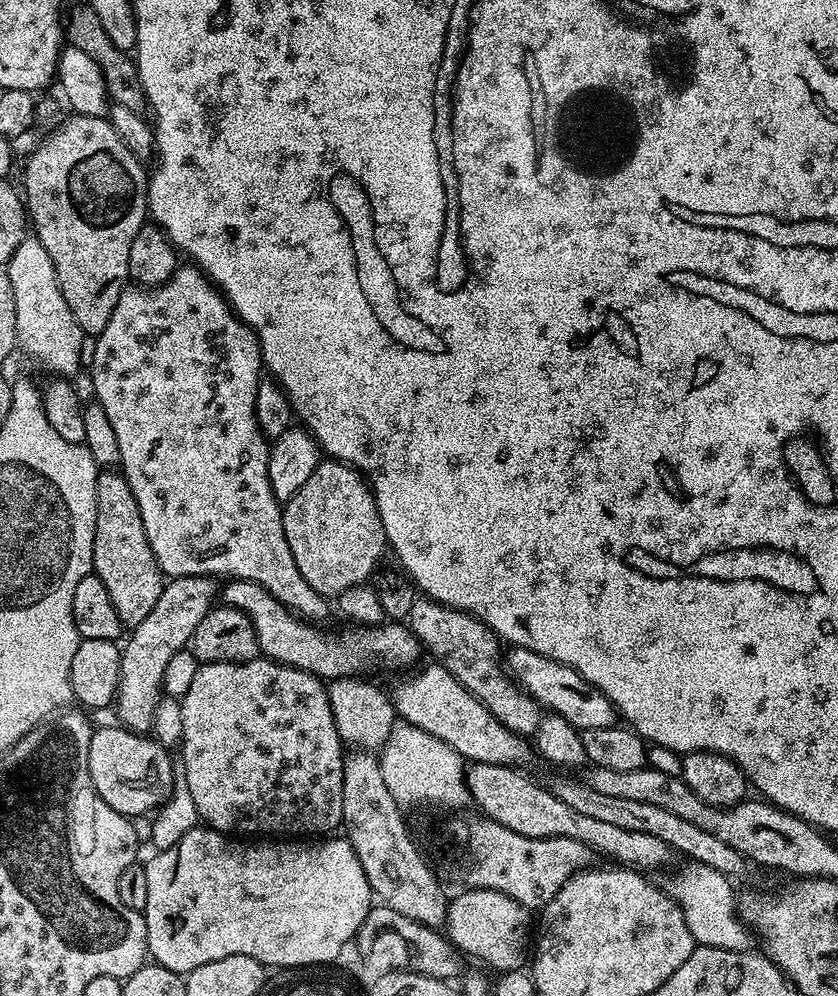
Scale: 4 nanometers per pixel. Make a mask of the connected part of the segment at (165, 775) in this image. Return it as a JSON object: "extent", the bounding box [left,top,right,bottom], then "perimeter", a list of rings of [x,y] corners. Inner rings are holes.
{"extent":[88,726,174,818],"perimeter":[[[104,726],[93,731],[90,738],[90,754],[88,755],[88,769],[90,782],[94,782],[94,790],[118,814],[129,818],[144,818],[155,813],[156,809],[167,800],[172,792],[174,777],[172,777],[172,755],[155,738],[148,734],[129,731],[124,726]]]}

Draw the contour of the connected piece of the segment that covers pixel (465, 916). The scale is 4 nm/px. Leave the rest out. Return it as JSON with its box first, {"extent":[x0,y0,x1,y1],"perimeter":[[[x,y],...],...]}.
{"extent":[444,888,532,973],"perimeter":[[[468,888],[463,891],[448,904],[444,925],[448,940],[463,955],[478,958],[499,973],[519,971],[527,963],[532,940],[529,909],[501,891],[489,888]]]}

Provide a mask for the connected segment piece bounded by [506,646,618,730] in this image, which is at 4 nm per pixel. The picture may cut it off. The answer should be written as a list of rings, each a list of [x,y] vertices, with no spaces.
[[[515,646],[507,649],[506,666],[509,675],[516,680],[520,689],[530,698],[534,698],[541,709],[566,718],[566,722],[570,722],[577,730],[601,728],[617,723],[618,713],[612,703],[570,666],[562,662],[554,662],[554,658],[534,654],[534,650]]]

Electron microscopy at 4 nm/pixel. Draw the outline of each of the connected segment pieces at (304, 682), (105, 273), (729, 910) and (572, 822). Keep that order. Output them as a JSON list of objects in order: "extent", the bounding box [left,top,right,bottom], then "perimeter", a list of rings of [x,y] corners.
[{"extent":[180,658,346,838],"perimeter":[[[257,658],[245,664],[215,660],[213,664],[201,664],[190,682],[190,690],[180,700],[182,712],[182,751],[184,750],[184,776],[182,783],[194,798],[197,817],[207,827],[225,834],[244,834],[240,832],[269,832],[272,838],[316,838],[321,834],[332,834],[344,822],[342,814],[342,770],[346,744],[340,739],[334,714],[331,713],[330,698],[325,681],[312,672],[288,668],[277,660]]]},{"extent":[23,114,148,338],"perimeter":[[[75,114],[65,115],[59,121],[58,127],[47,137],[41,139],[40,144],[27,157],[28,165],[24,168],[23,195],[26,197],[27,219],[30,221],[31,231],[42,246],[46,246],[46,254],[50,254],[50,262],[54,262],[54,274],[58,278],[58,286],[62,290],[62,298],[66,298],[66,306],[70,306],[70,314],[74,314],[74,322],[83,330],[85,337],[95,338],[102,330],[106,330],[106,322],[110,322],[110,314],[114,314],[114,306],[118,306],[118,298],[124,293],[129,283],[128,263],[130,262],[130,246],[138,230],[146,222],[148,216],[148,177],[145,165],[130,149],[122,143],[122,138],[114,130],[114,126],[104,116],[77,116]]]},{"extent":[663,862,754,952],"perimeter":[[[684,862],[668,881],[663,881],[664,891],[682,910],[682,918],[686,918],[686,926],[699,947],[721,948],[731,952],[746,952],[753,947],[754,936],[740,919],[738,892],[736,896],[732,884],[733,881],[718,870],[695,862]]]},{"extent":[467,764,674,870],"perimeter":[[[472,764],[467,769],[468,795],[471,803],[481,808],[487,819],[498,822],[514,834],[522,834],[526,838],[554,838],[565,836],[574,838],[578,842],[590,845],[595,853],[602,852],[610,856],[617,863],[633,866],[640,870],[660,868],[674,859],[674,853],[666,842],[653,838],[651,834],[638,834],[630,830],[618,830],[607,822],[598,822],[598,818],[590,818],[586,814],[578,814],[578,810],[570,810],[566,802],[554,798],[550,790],[544,788],[543,783],[530,780],[523,776],[521,769],[506,764]]]}]

